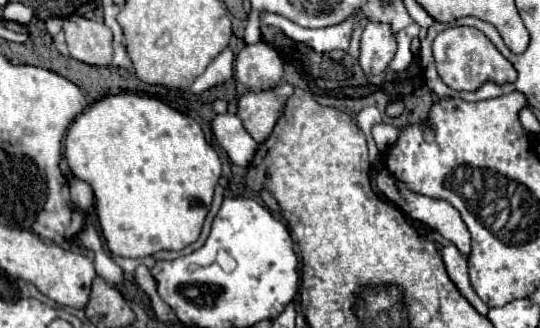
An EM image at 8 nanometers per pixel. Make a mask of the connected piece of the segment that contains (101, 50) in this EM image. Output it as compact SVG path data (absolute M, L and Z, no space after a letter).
M68 17L64 21L70 57L88 65L108 67L112 61L112 31L104 23L84 17Z

